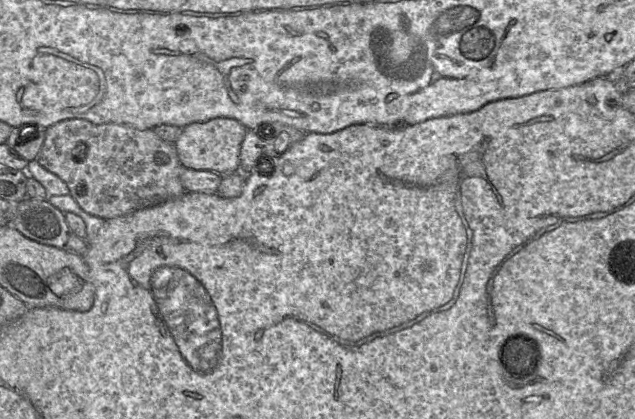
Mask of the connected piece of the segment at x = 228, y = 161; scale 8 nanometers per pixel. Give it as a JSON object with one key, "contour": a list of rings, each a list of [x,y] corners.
{"contour":[[[218,117],[183,127],[174,144],[184,167],[214,171],[223,176],[240,172],[239,155],[247,131],[248,129],[234,118]]]}

